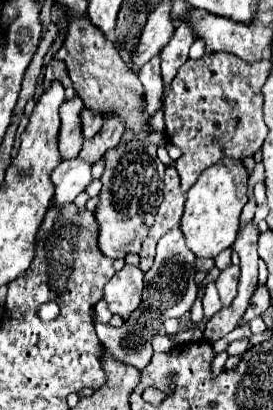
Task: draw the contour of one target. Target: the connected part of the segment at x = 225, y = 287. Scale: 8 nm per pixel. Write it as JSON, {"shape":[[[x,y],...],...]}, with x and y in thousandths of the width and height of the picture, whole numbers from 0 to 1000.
{"shape":[[[839,646],[824,661],[810,661],[802,680],[788,693],[799,707],[817,749],[839,749],[868,720],[868,700],[875,690],[875,651],[868,646]]]}

